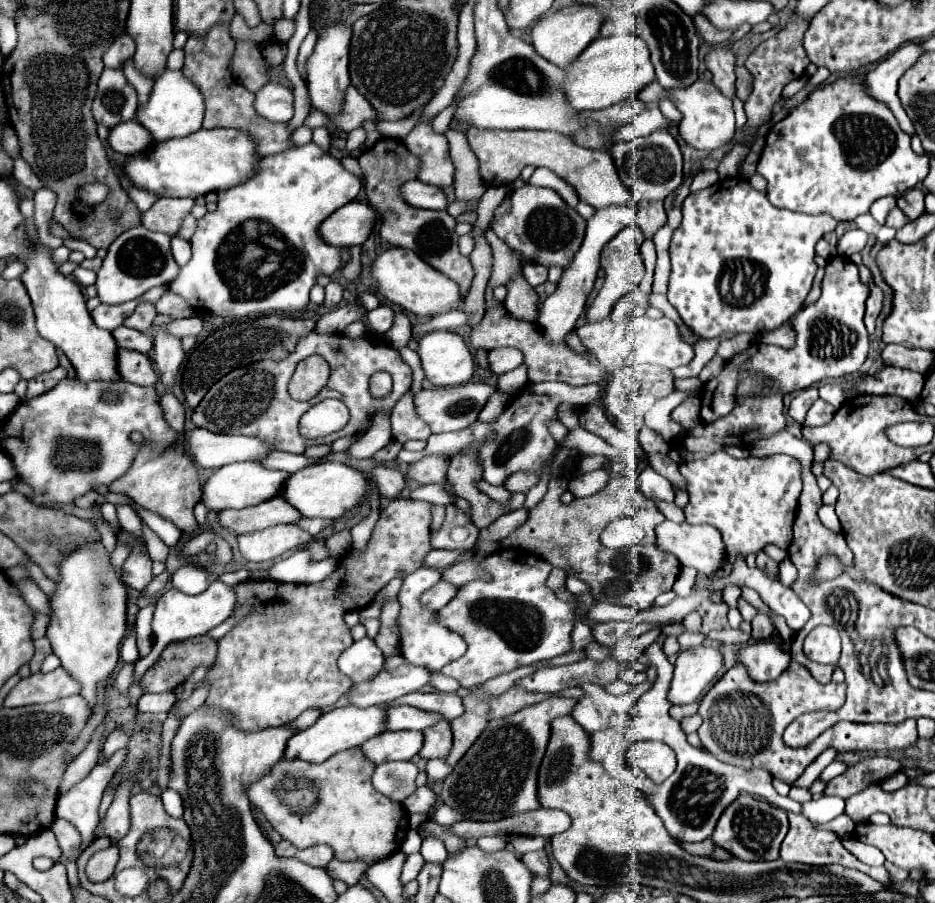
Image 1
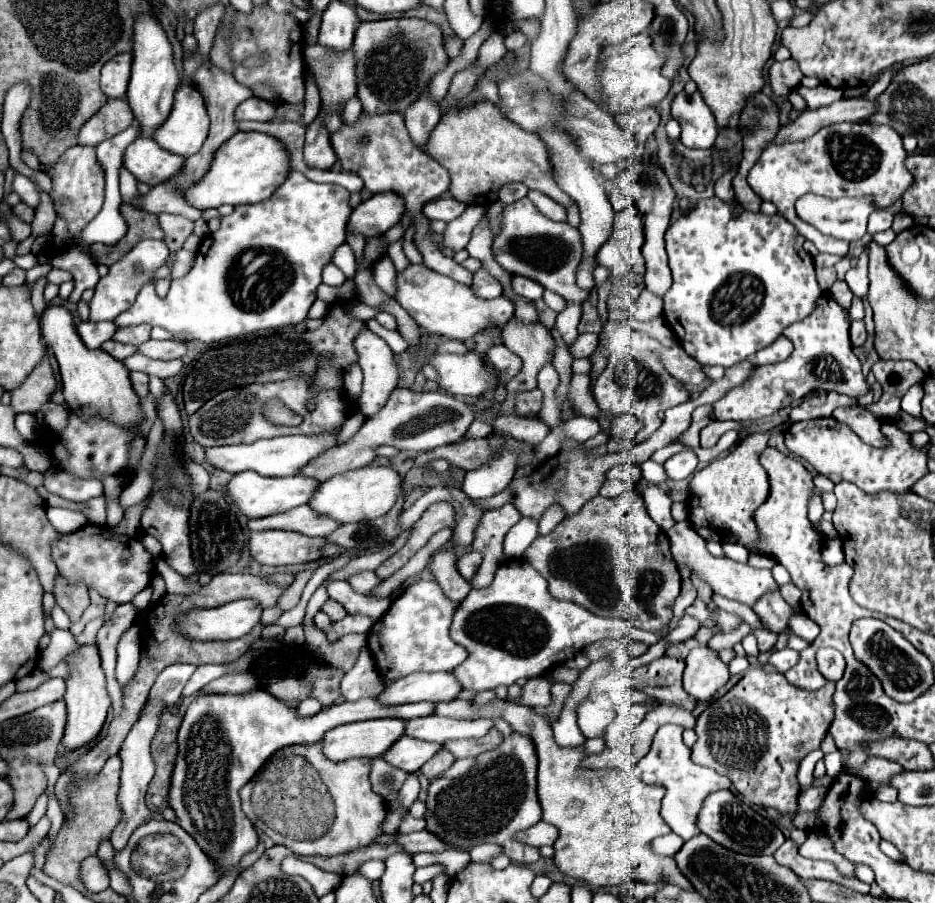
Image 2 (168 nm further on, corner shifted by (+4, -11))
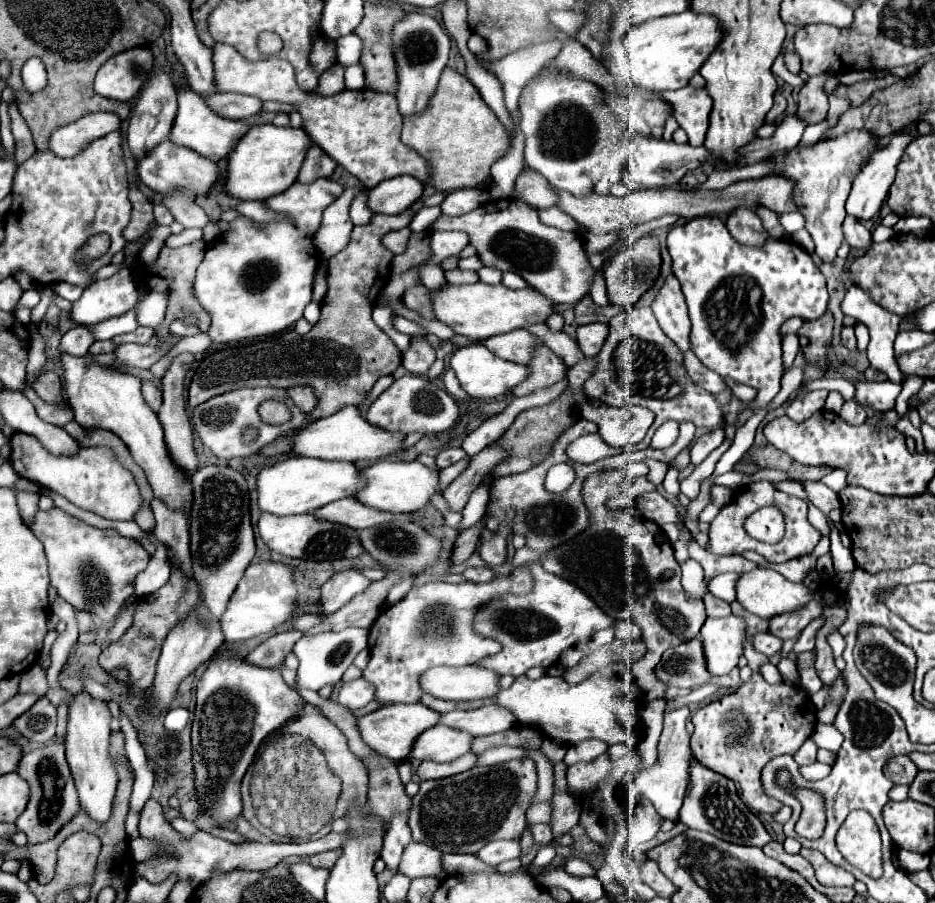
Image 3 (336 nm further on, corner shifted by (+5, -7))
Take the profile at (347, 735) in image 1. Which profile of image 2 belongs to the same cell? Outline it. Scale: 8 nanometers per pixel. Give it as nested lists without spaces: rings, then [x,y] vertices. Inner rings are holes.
[[[380,718],[368,722],[352,722],[330,730],[324,736],[324,754],[334,762],[350,758],[376,758],[404,736],[406,722],[400,718]]]

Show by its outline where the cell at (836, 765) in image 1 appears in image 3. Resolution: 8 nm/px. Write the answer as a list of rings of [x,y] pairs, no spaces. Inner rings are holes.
[[[817,724],[815,728],[815,736],[811,736],[813,742],[819,746],[819,748],[825,748],[825,750],[831,750],[831,752],[839,752],[841,744],[843,744],[843,736],[829,724]]]

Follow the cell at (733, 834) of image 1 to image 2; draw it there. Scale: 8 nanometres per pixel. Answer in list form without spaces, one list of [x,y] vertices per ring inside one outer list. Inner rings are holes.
[[[730,790],[708,794],[708,800],[704,800],[704,808],[700,808],[700,818],[696,820],[696,826],[714,842],[724,844],[726,848],[740,854],[774,854],[774,850],[780,848],[786,840],[784,834],[770,820],[760,816],[748,804],[740,802]]]

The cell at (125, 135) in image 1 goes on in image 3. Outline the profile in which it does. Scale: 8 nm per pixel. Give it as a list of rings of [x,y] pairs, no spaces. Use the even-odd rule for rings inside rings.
[[[165,140],[137,162],[137,174],[143,184],[147,184],[151,190],[159,194],[169,192],[173,186],[191,188],[195,190],[195,194],[207,194],[211,184],[217,180],[217,164],[209,162],[205,156],[197,156],[189,148],[181,148]]]

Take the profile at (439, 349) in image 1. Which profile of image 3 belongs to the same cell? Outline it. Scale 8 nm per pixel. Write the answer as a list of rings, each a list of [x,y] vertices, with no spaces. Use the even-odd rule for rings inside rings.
[[[469,344],[463,348],[457,348],[449,360],[451,370],[455,372],[461,388],[479,400],[491,400],[491,398],[501,398],[503,394],[509,394],[511,388],[519,382],[523,382],[529,374],[527,366],[515,364],[515,362],[507,362],[495,354],[491,354],[483,344]]]

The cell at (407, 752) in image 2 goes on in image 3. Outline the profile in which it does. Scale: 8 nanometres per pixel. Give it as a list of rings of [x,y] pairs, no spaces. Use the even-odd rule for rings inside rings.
[[[433,726],[415,738],[409,758],[449,762],[449,760],[455,760],[455,758],[463,756],[465,752],[469,752],[471,740],[473,738],[467,732]]]

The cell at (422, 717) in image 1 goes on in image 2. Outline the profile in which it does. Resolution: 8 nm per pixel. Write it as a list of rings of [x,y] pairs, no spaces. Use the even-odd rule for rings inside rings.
[[[426,716],[408,720],[406,734],[428,740],[428,742],[448,742],[448,740],[460,740],[460,738],[480,738],[486,736],[488,730],[494,726],[488,718],[478,720],[456,720],[456,718],[442,718],[442,716]]]

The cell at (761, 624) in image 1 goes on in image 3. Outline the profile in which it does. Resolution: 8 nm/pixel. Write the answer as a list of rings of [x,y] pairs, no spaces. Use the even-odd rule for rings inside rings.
[[[757,632],[757,634],[753,636],[753,646],[755,646],[755,650],[761,652],[761,654],[765,654],[765,656],[771,656],[771,654],[775,654],[777,650],[781,650],[781,644],[783,644],[783,640],[779,640],[777,636],[773,636],[771,632]]]

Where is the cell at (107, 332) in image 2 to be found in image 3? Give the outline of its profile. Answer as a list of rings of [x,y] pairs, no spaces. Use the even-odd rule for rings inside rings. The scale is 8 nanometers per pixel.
[[[75,326],[63,334],[61,352],[67,352],[73,356],[85,356],[93,342],[95,342],[95,336],[89,332],[87,326]]]

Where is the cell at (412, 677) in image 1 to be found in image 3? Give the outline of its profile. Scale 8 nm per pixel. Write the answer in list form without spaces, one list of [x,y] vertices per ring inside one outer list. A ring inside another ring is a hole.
[[[435,666],[421,674],[419,684],[425,694],[439,700],[475,700],[499,692],[499,676],[479,666]]]

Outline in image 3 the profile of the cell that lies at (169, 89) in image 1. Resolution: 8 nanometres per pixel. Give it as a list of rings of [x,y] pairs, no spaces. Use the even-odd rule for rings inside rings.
[[[183,88],[177,98],[179,98],[179,112],[175,116],[175,124],[173,124],[171,136],[169,136],[169,142],[177,144],[177,146],[191,148],[201,156],[213,154],[217,158],[225,158],[225,154],[249,130],[249,126],[245,126],[241,120],[227,120],[227,118],[215,116],[215,112],[211,112],[211,108],[205,104],[205,100],[201,96],[197,96],[195,92],[191,92],[189,88]]]

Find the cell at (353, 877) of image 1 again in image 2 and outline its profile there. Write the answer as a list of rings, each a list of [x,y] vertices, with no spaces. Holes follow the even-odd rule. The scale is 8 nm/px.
[[[368,860],[366,864],[360,866],[358,870],[360,874],[364,874],[368,880],[378,880],[382,874],[384,874],[384,862],[378,862],[378,860]]]

